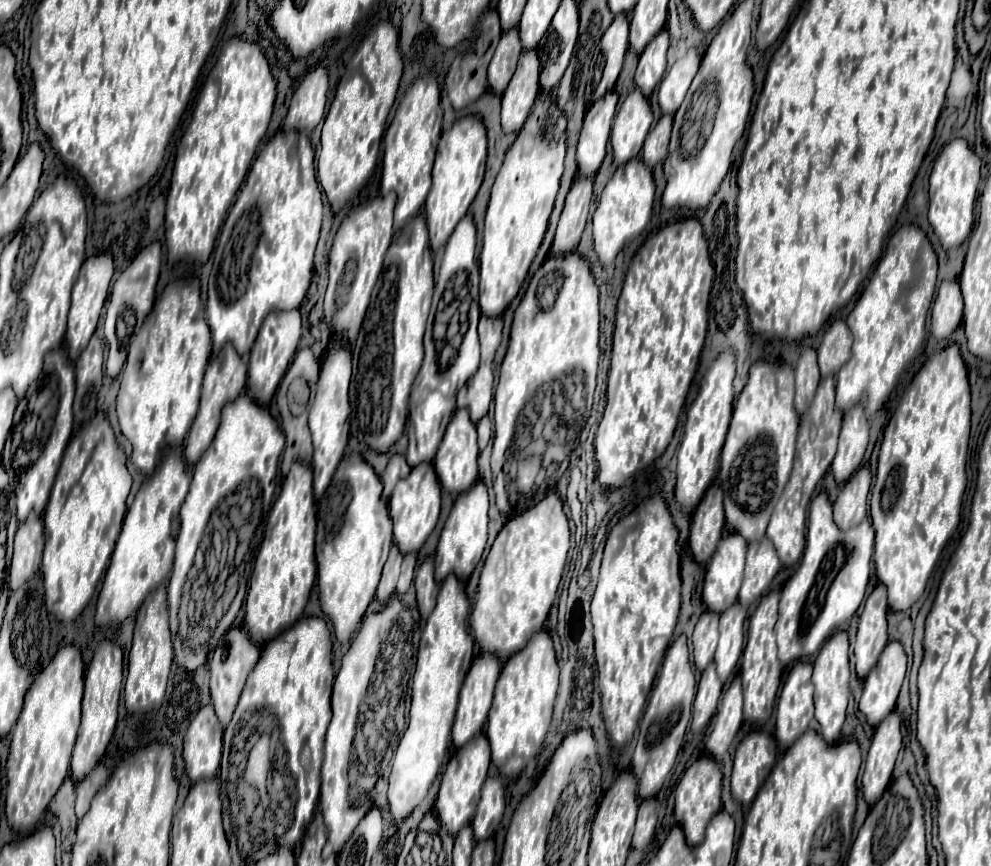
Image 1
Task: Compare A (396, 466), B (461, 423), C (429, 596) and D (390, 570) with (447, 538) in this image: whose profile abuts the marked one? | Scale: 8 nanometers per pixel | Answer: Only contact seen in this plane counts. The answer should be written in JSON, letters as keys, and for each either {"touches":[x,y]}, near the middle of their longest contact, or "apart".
{"A":"apart","B":{"touches":[468,490]},"C":{"touches":[433,572]},"D":"apart"}

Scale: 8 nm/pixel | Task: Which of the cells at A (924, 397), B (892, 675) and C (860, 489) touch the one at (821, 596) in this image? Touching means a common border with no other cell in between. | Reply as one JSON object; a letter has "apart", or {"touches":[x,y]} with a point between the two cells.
{"A":{"touches":[874,538]},"B":"apart","C":{"touches":[839,527]}}

